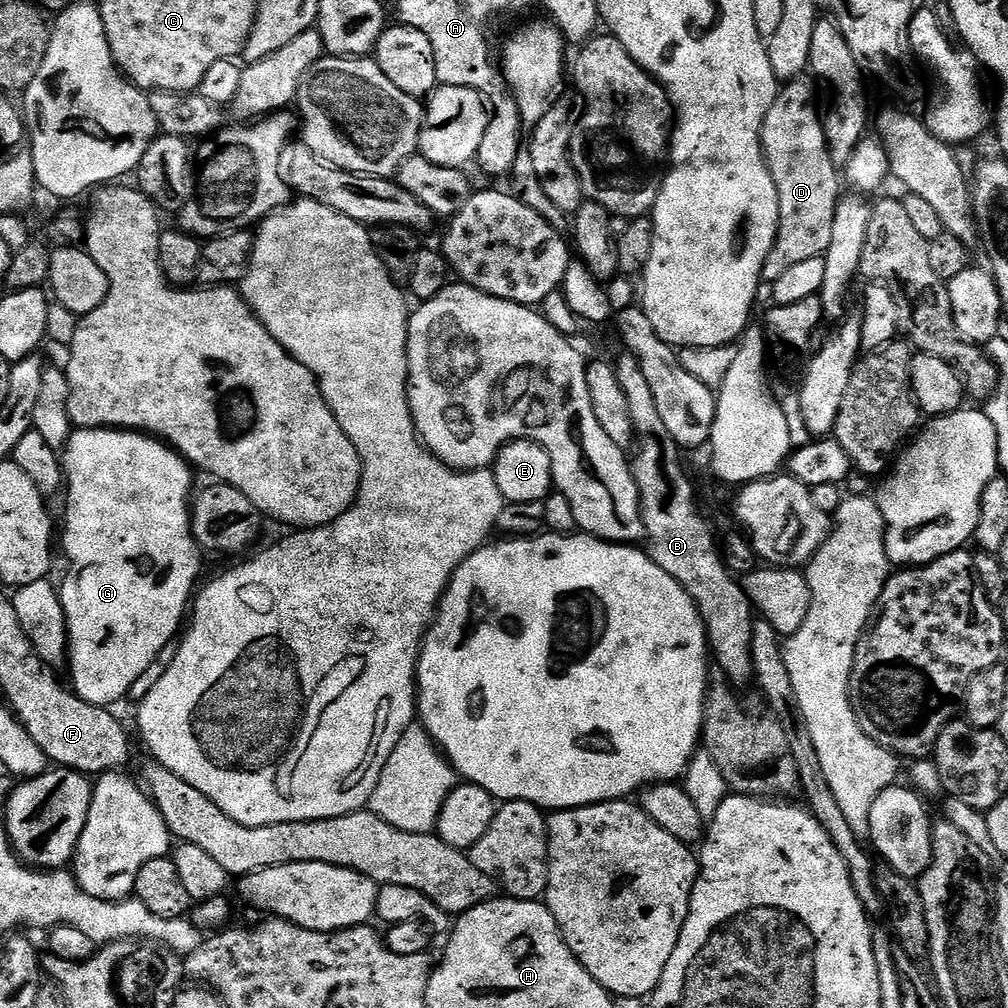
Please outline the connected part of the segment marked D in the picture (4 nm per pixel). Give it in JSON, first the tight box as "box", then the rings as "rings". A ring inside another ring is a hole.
{"box":[760,78,842,282],"rings":[[[808,78],[787,81],[762,122],[760,144],[778,190],[780,211],[776,241],[764,263],[763,279],[768,282],[782,278],[786,270],[810,258],[825,255],[833,233],[835,210],[842,199],[842,176],[826,146],[822,112],[819,107],[816,109],[815,87]]]}

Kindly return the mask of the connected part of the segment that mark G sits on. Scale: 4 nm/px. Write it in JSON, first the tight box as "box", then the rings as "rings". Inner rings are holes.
{"box":[58,428,202,706],"rings":[[[76,428],[62,449],[62,467],[66,477],[66,492],[68,488],[68,509],[64,512],[64,552],[68,555],[68,573],[64,576],[64,585],[61,583],[58,591],[68,627],[67,659],[70,664],[72,660],[71,687],[76,695],[86,702],[112,706],[115,700],[123,701],[127,697],[130,686],[134,686],[134,681],[144,673],[146,666],[150,666],[150,662],[154,662],[154,658],[158,658],[158,654],[162,654],[162,650],[177,639],[185,623],[186,613],[190,608],[190,597],[197,587],[196,579],[200,576],[200,556],[202,556],[201,549],[192,536],[190,497],[194,492],[194,487],[192,488],[194,469],[176,449],[163,440],[139,430],[118,428]]]}

